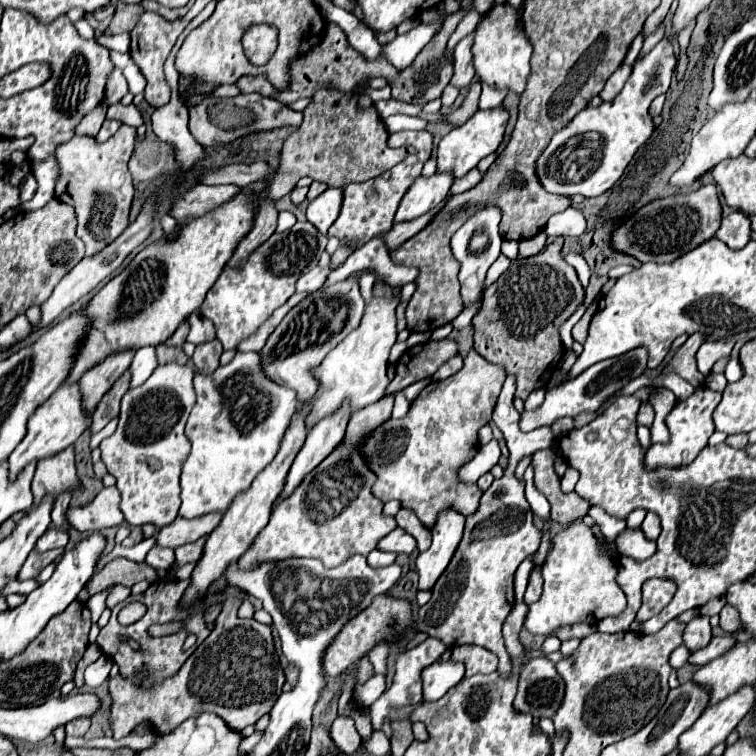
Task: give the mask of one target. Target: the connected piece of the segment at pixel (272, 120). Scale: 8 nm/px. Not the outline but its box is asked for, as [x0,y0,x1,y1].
[189,94,303,146]

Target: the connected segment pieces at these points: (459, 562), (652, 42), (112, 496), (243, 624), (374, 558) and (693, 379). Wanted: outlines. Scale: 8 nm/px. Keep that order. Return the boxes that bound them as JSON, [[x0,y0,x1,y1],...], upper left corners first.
[[417,374,553,676],[639,24,665,58],[67,486,125,532],[109,596,285,740],[367,548,397,568],[659,336,705,386]]

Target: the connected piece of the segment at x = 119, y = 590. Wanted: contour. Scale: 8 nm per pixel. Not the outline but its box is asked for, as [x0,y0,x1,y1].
[107,586,131,608]

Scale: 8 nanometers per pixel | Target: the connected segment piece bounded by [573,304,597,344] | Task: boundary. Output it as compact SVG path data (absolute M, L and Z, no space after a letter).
M591 304L587 310L585 310L585 314L583 314L583 318L573 326L573 338L577 340L577 342L581 342L583 344L583 340L587 338L587 330L589 330L589 322L591 322L591 318L593 318L593 312L595 312L595 304Z

